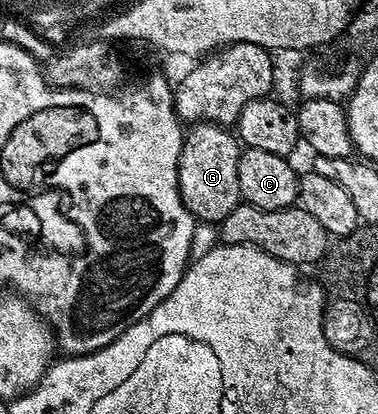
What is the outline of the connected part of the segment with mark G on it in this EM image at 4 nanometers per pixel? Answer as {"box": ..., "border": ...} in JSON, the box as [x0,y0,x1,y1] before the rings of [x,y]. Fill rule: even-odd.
{"box":[178,121,242,222],"border":[[[202,121],[185,132],[184,146],[178,159],[178,187],[182,203],[197,222],[222,222],[230,211],[234,211],[234,207],[242,204],[238,187],[238,159],[241,152],[241,142],[231,128]]]}

